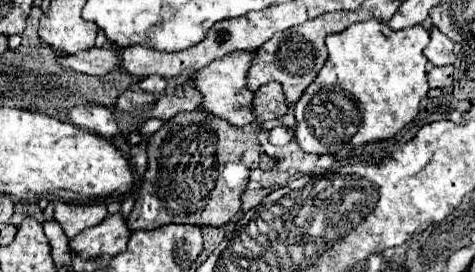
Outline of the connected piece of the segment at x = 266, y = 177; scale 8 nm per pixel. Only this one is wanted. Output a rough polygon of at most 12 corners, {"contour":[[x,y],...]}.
{"contour":[[277,168],[255,169],[251,181],[263,188],[283,187],[290,176]]}

